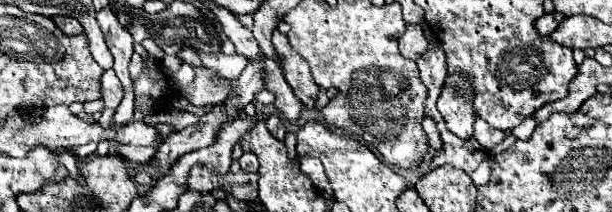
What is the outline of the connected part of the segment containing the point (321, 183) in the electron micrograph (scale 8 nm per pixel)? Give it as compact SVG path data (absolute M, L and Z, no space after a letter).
M300 157L300 165L302 165L304 173L308 173L308 177L314 181L318 191L326 189L326 187L330 189L330 181L328 181L328 177L324 173L324 167L322 167L320 159L316 159L316 157Z

